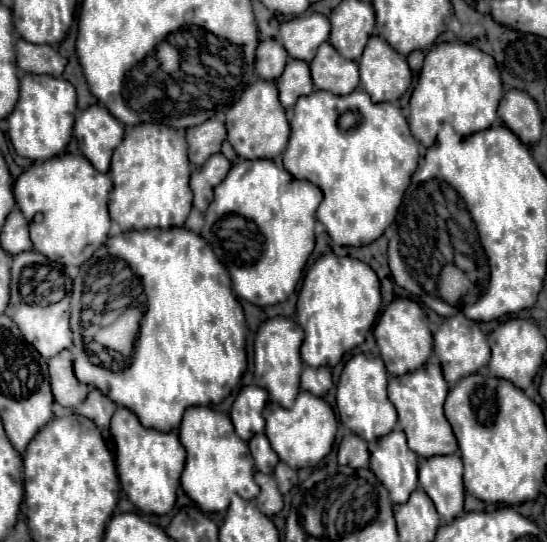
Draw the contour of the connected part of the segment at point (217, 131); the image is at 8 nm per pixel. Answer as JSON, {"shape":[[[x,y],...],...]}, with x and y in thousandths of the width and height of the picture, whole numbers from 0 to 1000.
{"shape":[[[380,220],[369,231],[340,238],[344,256],[344,293],[351,304],[369,304],[384,286],[402,279],[413,256],[413,234],[399,220]]]}

